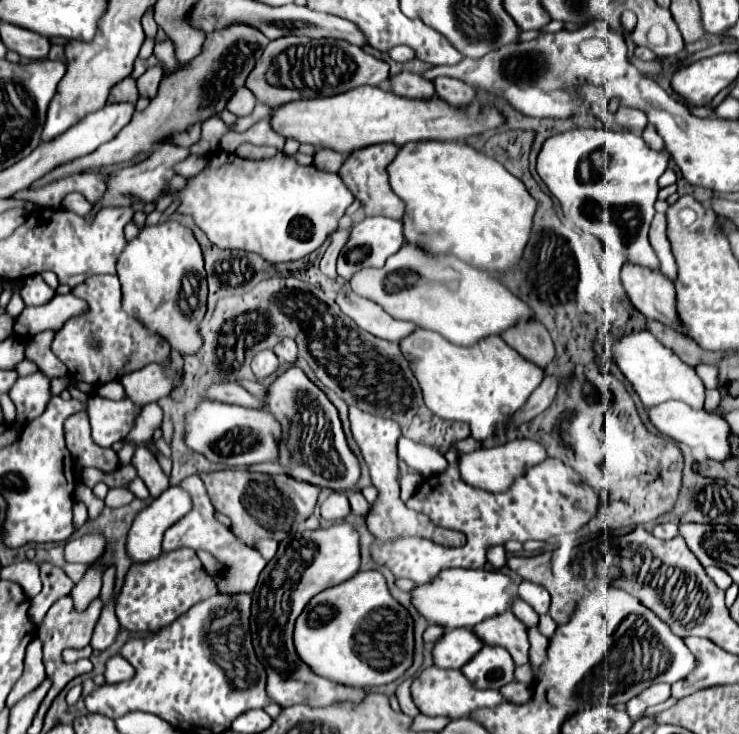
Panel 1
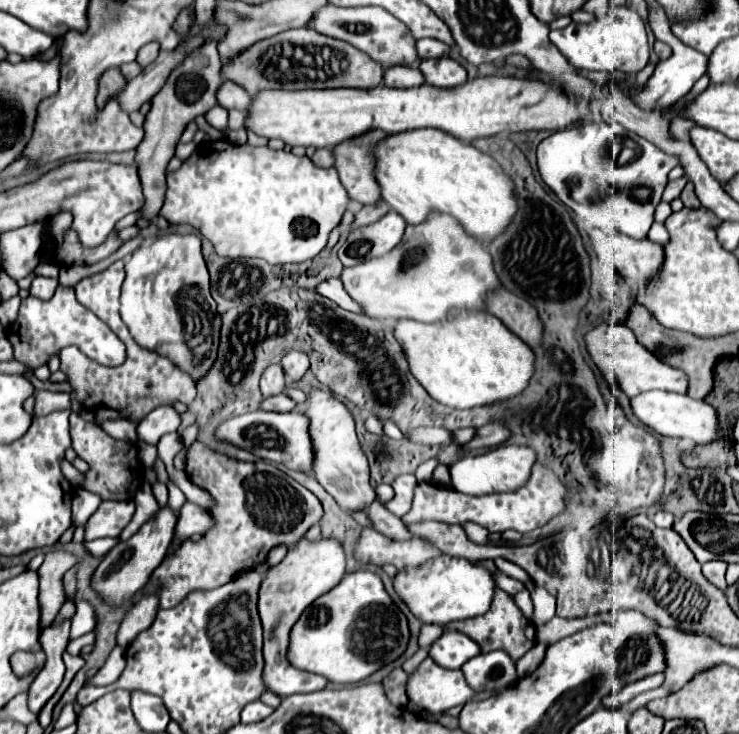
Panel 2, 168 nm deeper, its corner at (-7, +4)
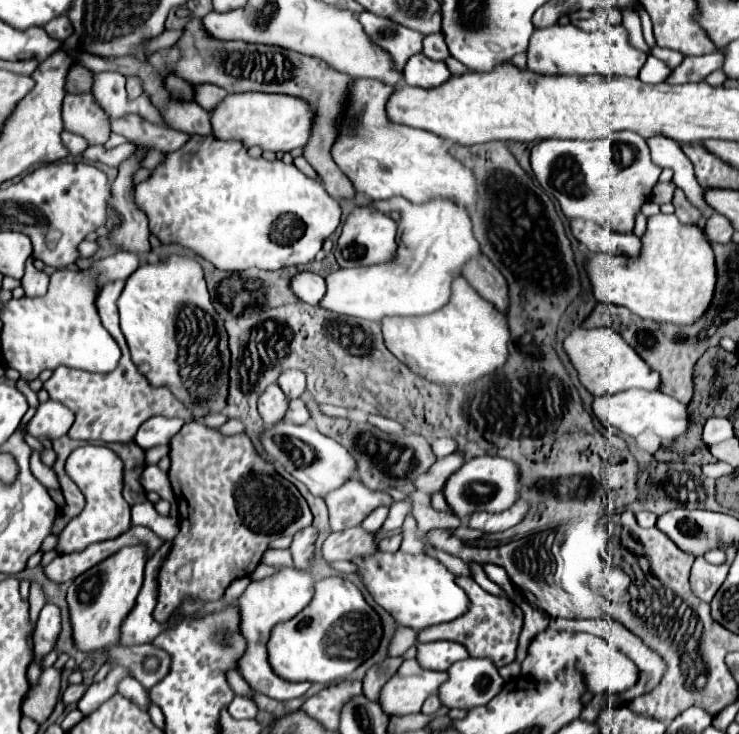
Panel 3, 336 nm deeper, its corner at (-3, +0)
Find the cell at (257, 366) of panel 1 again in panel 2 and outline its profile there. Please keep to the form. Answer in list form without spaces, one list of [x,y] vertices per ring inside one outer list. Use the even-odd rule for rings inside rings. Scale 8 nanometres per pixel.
[[[273,364],[261,376],[261,394],[263,394],[263,398],[269,398],[269,396],[275,396],[283,390],[285,390],[283,368],[279,364]]]

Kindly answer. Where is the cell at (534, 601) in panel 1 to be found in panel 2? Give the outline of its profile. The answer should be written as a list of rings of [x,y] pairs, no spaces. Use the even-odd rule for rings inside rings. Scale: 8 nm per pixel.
[[[531,580],[525,582],[525,588],[529,590],[531,600],[533,600],[533,624],[539,628],[555,616],[555,598]]]

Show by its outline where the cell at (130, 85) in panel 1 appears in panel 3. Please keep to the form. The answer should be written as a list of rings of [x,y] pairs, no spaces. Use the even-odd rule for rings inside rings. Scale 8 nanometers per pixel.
[[[73,66],[67,78],[67,90],[71,94],[85,94],[93,90],[93,72],[85,66]]]

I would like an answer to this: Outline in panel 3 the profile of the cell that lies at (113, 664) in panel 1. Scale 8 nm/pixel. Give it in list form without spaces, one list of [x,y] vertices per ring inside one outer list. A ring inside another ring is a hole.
[[[81,682],[81,684],[75,684],[75,686],[71,684],[71,686],[63,692],[63,700],[65,700],[65,704],[73,704],[73,702],[81,700],[83,694],[87,692],[87,688],[89,688],[89,686],[83,684],[83,682]]]

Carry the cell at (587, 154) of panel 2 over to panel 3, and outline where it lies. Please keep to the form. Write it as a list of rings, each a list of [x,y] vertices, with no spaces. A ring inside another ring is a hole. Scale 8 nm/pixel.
[[[615,132],[603,140],[541,140],[531,150],[531,168],[545,192],[553,194],[567,218],[583,218],[597,222],[615,232],[633,232],[635,216],[649,200],[649,192],[657,184],[661,168],[649,158],[645,140],[635,132]]]

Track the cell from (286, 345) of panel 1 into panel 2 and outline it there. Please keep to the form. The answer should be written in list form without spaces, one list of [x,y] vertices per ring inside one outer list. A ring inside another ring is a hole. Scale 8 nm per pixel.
[[[289,352],[283,360],[281,366],[285,370],[285,376],[291,382],[299,382],[303,378],[303,374],[309,370],[309,358],[303,352]]]

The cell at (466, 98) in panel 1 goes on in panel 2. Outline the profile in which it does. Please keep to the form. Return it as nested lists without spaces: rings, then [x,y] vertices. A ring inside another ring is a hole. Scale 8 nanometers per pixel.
[[[451,56],[421,60],[419,70],[421,70],[425,82],[431,86],[437,86],[437,88],[455,88],[455,86],[467,82],[465,68]]]

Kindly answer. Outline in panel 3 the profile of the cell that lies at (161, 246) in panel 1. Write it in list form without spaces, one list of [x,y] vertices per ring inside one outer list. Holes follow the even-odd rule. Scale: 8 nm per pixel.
[[[171,254],[159,262],[139,266],[127,278],[117,306],[131,360],[153,386],[171,388],[173,394],[193,410],[193,418],[223,410],[229,366],[227,354],[223,352],[229,350],[227,332],[215,316],[203,268],[195,258]]]

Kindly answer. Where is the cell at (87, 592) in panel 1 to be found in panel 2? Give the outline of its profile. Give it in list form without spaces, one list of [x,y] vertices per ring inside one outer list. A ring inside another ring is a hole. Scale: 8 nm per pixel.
[[[79,600],[77,602],[77,614],[71,620],[71,640],[91,632],[93,628],[95,628],[95,612],[85,600]]]

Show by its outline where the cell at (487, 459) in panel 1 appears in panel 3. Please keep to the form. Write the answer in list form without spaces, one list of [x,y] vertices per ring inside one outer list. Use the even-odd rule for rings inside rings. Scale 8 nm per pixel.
[[[479,456],[467,460],[465,466],[461,466],[455,474],[451,474],[451,478],[443,486],[443,494],[449,506],[461,520],[467,518],[471,510],[491,510],[491,512],[507,510],[507,506],[511,506],[519,498],[519,492],[521,492],[519,466],[513,460],[501,456]]]

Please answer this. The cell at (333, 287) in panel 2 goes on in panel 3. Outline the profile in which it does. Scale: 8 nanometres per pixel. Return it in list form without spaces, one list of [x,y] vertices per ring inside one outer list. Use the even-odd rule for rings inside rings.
[[[301,272],[293,278],[291,282],[293,292],[297,294],[299,300],[307,302],[307,304],[319,304],[325,296],[325,280],[319,274],[313,272]]]

